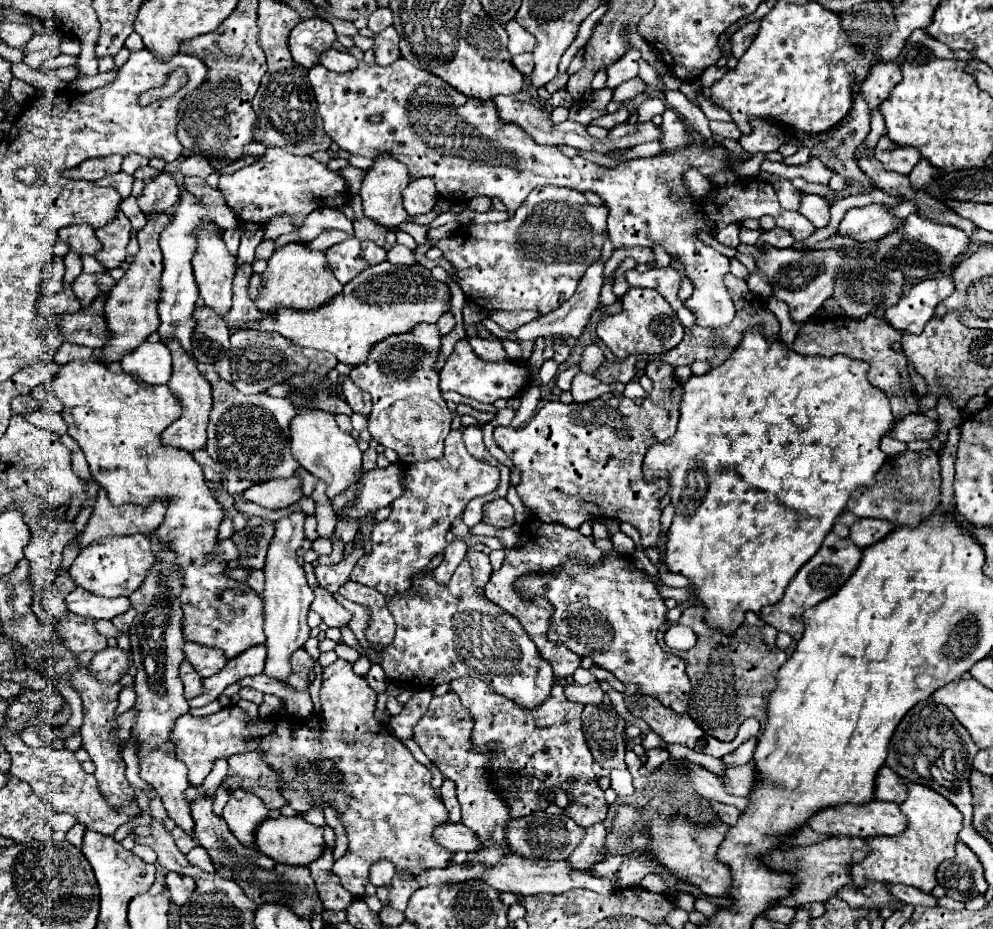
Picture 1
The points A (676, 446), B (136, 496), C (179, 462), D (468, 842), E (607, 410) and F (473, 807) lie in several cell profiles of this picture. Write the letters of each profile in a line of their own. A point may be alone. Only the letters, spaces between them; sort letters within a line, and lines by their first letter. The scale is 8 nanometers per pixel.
A
B C
D
E
F

